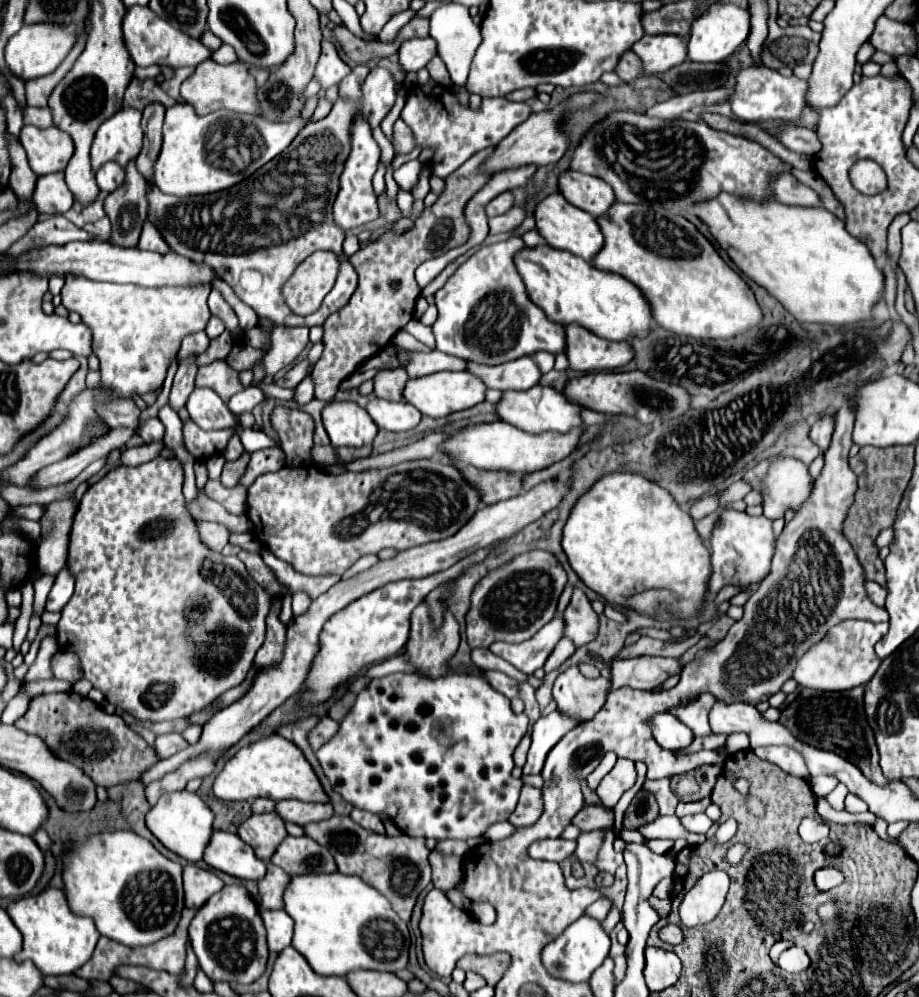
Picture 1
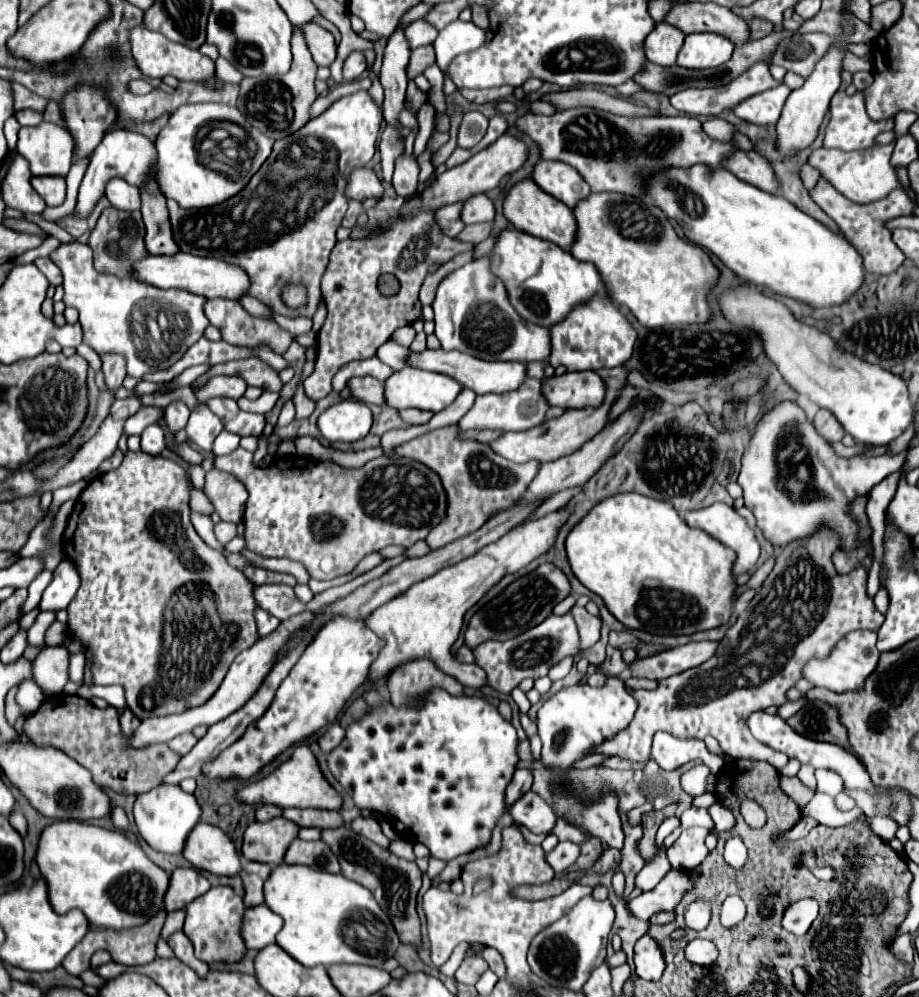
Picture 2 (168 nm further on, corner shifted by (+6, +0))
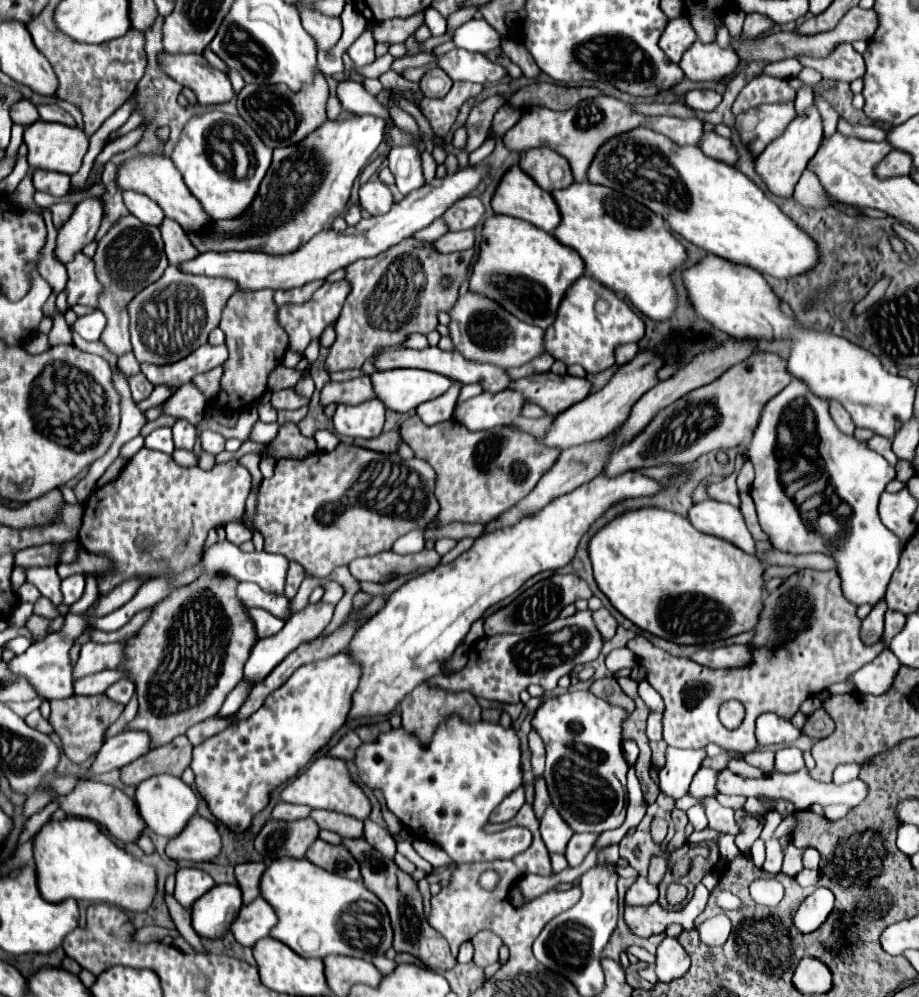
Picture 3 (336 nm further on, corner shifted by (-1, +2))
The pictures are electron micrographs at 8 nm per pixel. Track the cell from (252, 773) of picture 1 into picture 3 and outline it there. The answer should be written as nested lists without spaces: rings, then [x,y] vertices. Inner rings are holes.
[[[320,755],[316,757],[306,769],[302,769],[296,777],[292,777],[282,793],[280,799],[286,803],[300,803],[300,805],[308,805],[310,809],[330,809],[330,811],[338,811],[350,817],[356,817],[360,821],[364,821],[370,813],[370,801],[368,797],[362,793],[362,789],[350,779],[350,773],[346,769],[346,763],[330,757],[330,755]]]

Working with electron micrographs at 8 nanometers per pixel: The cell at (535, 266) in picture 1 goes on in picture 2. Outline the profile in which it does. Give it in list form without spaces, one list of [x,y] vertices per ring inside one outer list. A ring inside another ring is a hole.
[[[515,227],[497,233],[489,259],[493,275],[503,281],[509,301],[521,319],[547,329],[565,319],[575,305],[589,301],[593,295],[605,295],[605,285],[599,271],[591,263],[577,261],[569,251],[563,251],[555,243],[525,235]]]

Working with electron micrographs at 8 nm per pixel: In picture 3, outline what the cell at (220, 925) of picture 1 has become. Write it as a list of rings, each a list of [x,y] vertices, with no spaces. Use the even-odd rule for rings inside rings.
[[[216,885],[212,887],[212,893],[206,893],[192,905],[192,927],[194,931],[204,939],[220,939],[230,931],[232,921],[236,921],[238,913],[242,909],[242,891],[238,885]]]

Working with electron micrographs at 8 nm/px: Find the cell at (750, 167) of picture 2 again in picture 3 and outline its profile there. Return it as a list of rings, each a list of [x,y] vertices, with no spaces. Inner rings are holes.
[[[704,133],[704,141],[700,143],[700,149],[708,155],[714,157],[726,165],[736,165],[738,163],[738,151],[734,147],[734,143],[726,137],[720,137],[716,133]]]

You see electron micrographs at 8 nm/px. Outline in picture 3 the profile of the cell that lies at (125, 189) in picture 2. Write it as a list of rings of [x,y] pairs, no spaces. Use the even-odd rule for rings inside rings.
[[[122,191],[124,195],[124,203],[128,207],[128,211],[138,217],[144,223],[150,225],[160,225],[160,221],[164,219],[164,211],[160,209],[160,205],[156,201],[152,201],[150,197],[138,193],[138,191]]]

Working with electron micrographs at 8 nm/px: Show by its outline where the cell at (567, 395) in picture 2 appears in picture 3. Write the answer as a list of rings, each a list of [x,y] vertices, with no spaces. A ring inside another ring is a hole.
[[[540,373],[516,379],[510,387],[524,391],[528,403],[536,403],[550,415],[558,415],[564,409],[586,399],[590,395],[592,383],[586,377]]]

